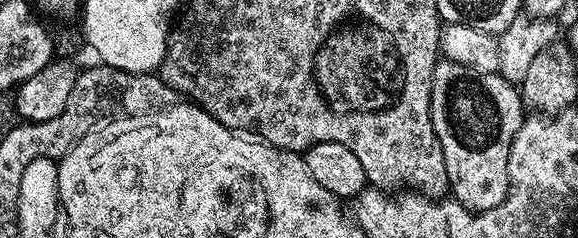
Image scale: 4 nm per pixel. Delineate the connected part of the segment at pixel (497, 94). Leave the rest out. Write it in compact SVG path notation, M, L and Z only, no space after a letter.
M440 59L432 72L432 122L442 143L442 159L446 159L446 175L451 196L471 213L490 211L498 207L508 194L508 160L514 135L526 116L526 106L520 90L499 73L479 73L462 67L451 59Z

